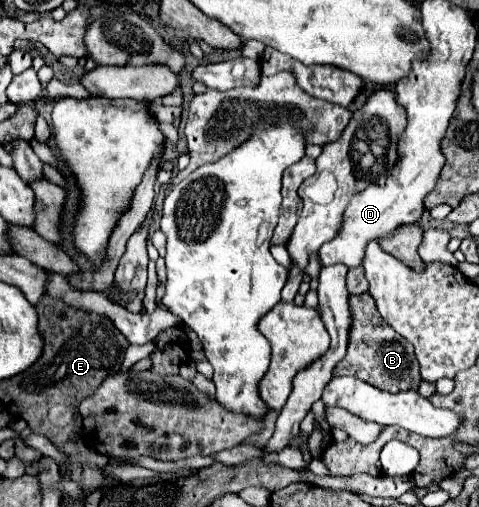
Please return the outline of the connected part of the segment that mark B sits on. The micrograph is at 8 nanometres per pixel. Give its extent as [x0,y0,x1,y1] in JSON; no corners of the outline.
[333,294,421,392]

